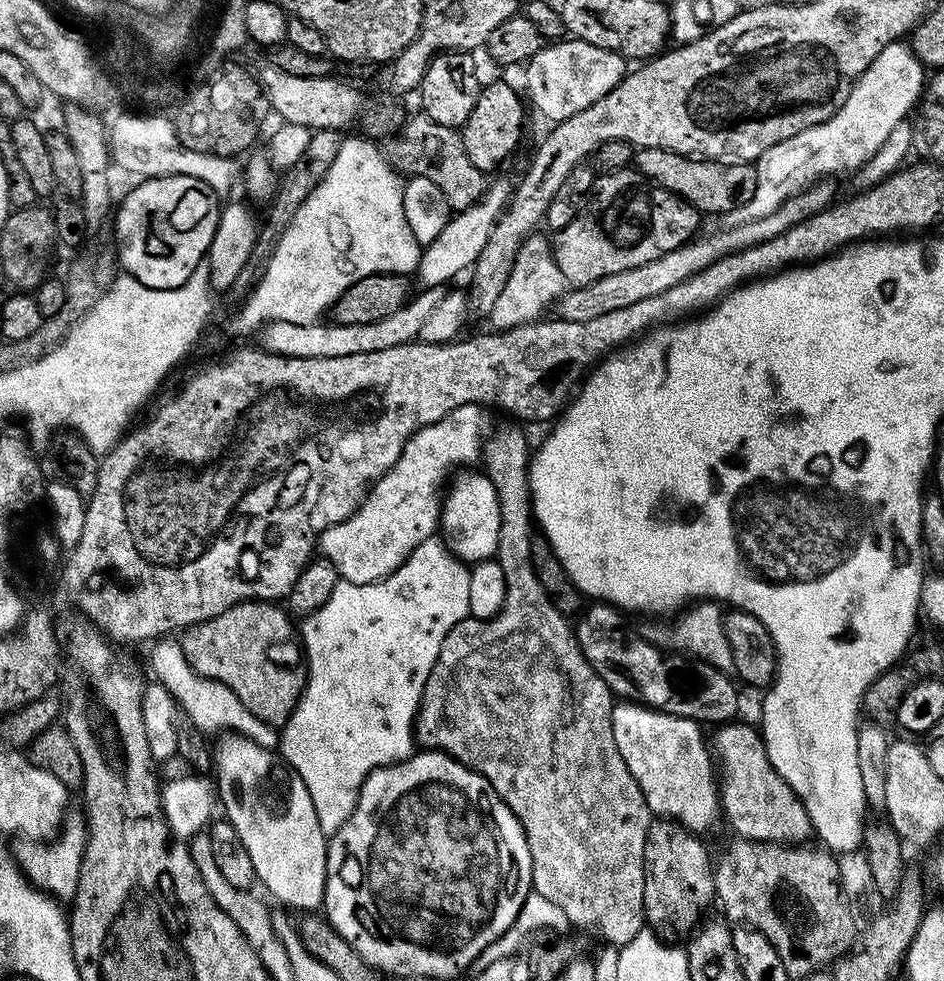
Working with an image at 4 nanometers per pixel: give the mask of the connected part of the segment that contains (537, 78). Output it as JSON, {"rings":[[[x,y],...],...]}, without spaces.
{"rings":[[[561,38],[540,48],[538,54],[534,54],[523,69],[523,72],[525,71],[524,84],[528,87],[529,97],[527,96],[527,99],[530,104],[530,99],[532,99],[533,106],[546,119],[552,120],[548,122],[565,120],[574,114],[578,114],[578,110],[586,110],[586,106],[594,106],[594,102],[598,102],[598,98],[610,94],[610,90],[614,90],[614,86],[618,86],[626,75],[624,64],[626,65],[625,57],[618,52],[607,52],[604,48],[594,46],[585,40]]]}

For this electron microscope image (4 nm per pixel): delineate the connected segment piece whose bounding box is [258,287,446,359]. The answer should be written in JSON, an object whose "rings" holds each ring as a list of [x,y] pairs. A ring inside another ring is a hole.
{"rings":[[[443,287],[426,288],[416,293],[407,302],[400,305],[394,314],[378,318],[378,322],[365,322],[362,326],[346,326],[335,322],[317,322],[298,324],[296,322],[278,322],[270,320],[259,329],[259,347],[276,355],[288,355],[290,358],[343,358],[350,354],[368,354],[370,351],[389,349],[394,346],[411,344],[419,337],[422,322],[430,318],[434,306],[442,302],[446,292]]]}

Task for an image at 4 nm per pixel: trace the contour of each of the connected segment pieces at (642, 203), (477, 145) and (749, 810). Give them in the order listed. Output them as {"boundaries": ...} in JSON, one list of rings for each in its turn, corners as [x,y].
{"boundaries":[[[[635,167],[619,168],[597,175],[584,209],[570,226],[551,237],[552,257],[569,285],[593,284],[598,278],[646,266],[646,262],[681,248],[701,231],[700,220],[701,212],[678,194],[646,186],[644,175]]],[[[504,80],[485,83],[481,87],[478,102],[474,102],[474,110],[470,110],[470,118],[466,118],[464,127],[459,129],[466,158],[474,162],[479,172],[491,174],[495,168],[502,167],[519,146],[520,135],[524,132],[525,101],[522,96],[521,100],[519,94]]],[[[729,722],[719,725],[716,732],[710,736],[710,748],[718,761],[718,787],[720,789],[720,806],[723,819],[728,819],[730,827],[736,831],[737,837],[745,840],[770,840],[773,844],[800,846],[805,843],[807,836],[813,835],[810,814],[806,814],[806,806],[794,794],[794,790],[774,770],[770,758],[764,749],[764,737],[748,724]]]]}

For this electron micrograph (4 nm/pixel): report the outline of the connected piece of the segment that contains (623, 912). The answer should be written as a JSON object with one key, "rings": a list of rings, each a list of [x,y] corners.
{"rings":[[[504,428],[487,437],[482,444],[482,460],[488,463],[486,475],[488,481],[494,486],[498,506],[500,507],[500,529],[498,530],[498,546],[496,547],[495,559],[502,566],[502,574],[506,577],[506,602],[502,602],[502,610],[498,610],[496,616],[488,620],[467,619],[458,622],[450,634],[442,642],[438,650],[438,658],[430,670],[430,678],[426,678],[426,686],[422,690],[420,708],[416,712],[414,725],[414,736],[420,740],[425,749],[445,752],[459,764],[465,764],[470,770],[474,770],[506,802],[506,806],[518,818],[522,830],[526,834],[526,842],[530,850],[530,862],[532,863],[532,886],[531,891],[535,895],[554,902],[566,914],[569,925],[577,924],[580,928],[589,928],[601,936],[605,945],[622,945],[630,942],[634,934],[638,934],[646,927],[644,918],[644,847],[646,846],[646,834],[648,826],[654,817],[648,811],[648,803],[638,786],[634,782],[634,774],[622,762],[622,754],[618,754],[618,742],[614,742],[614,726],[612,725],[612,710],[614,707],[614,693],[608,689],[606,682],[598,678],[594,666],[586,662],[582,650],[576,641],[576,633],[573,625],[569,623],[564,615],[552,605],[552,600],[542,590],[542,582],[538,582],[538,574],[532,565],[530,558],[530,546],[534,535],[534,517],[532,515],[532,489],[528,487],[528,466],[530,463],[530,447],[524,432],[520,428]]]}

